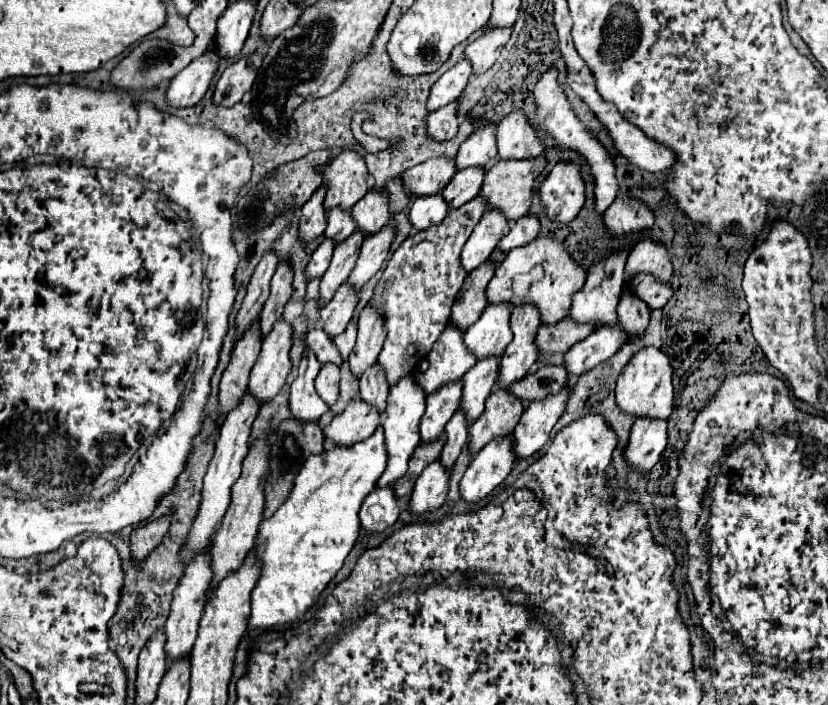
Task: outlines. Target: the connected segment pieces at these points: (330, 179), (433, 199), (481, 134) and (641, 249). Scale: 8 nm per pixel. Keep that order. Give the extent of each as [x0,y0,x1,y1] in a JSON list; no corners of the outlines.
[[322,150,368,210],[410,194,450,230],[456,124,498,170],[626,236,672,282]]

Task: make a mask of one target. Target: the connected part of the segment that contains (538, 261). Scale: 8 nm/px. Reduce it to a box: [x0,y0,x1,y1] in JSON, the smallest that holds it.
[486,236,586,324]

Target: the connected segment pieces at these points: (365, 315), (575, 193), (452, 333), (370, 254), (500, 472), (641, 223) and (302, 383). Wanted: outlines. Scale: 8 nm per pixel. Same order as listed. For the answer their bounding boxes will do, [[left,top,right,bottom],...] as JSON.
[[348,304,386,376],[540,162,586,224],[418,322,476,394],[348,224,396,288],[460,436,516,502],[604,194,654,236],[290,350,328,422]]

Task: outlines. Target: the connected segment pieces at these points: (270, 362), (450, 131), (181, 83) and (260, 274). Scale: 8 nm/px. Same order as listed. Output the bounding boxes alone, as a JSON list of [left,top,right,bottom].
[[250,318,292,400],[428,100,458,142],[168,50,220,108],[236,250,278,338]]

